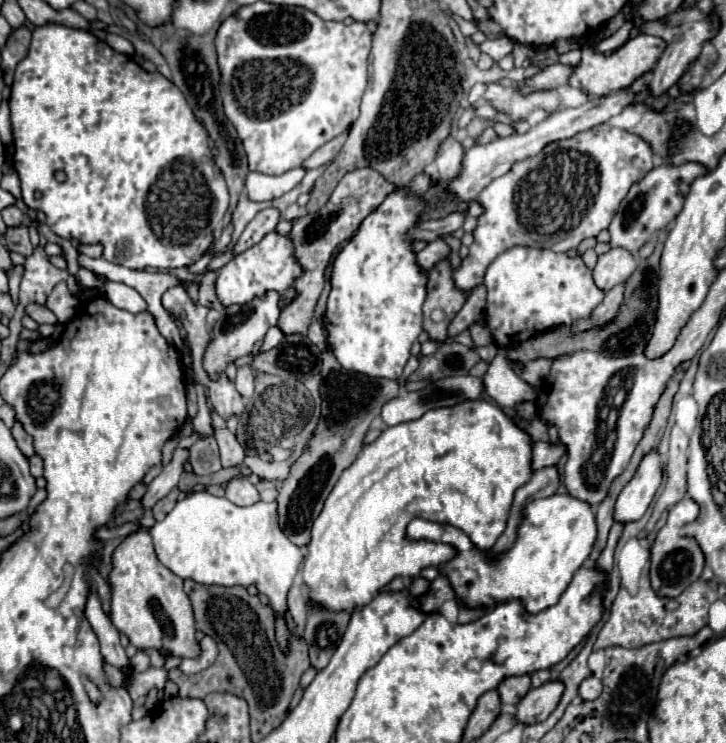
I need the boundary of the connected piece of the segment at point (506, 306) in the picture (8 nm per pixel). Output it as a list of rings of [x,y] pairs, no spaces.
[[[526,246],[502,252],[488,266],[484,286],[488,292],[486,324],[494,342],[504,348],[512,348],[560,324],[570,326],[574,320],[588,316],[604,298],[604,292],[592,280],[592,270],[586,268],[580,256],[568,258],[566,254]]]

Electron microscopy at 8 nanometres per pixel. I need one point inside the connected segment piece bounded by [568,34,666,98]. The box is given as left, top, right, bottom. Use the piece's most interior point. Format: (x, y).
(598, 75)

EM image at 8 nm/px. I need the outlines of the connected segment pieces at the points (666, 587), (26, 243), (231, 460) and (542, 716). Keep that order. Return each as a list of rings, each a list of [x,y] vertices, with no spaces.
[[[686,496],[676,506],[670,508],[668,522],[660,528],[654,544],[652,544],[652,564],[650,564],[650,580],[652,588],[658,596],[676,598],[684,592],[686,586],[690,586],[694,580],[700,578],[704,568],[704,554],[696,542],[696,538],[686,538],[680,534],[680,528],[688,522],[694,522],[698,518],[698,504]]]
[[[24,226],[8,228],[6,230],[6,244],[8,244],[8,250],[18,252],[26,258],[32,256],[32,252],[34,252],[34,248],[30,244],[30,238],[28,238],[28,228],[24,228]]]
[[[212,410],[210,412],[210,416],[212,416],[212,428],[214,428],[214,438],[216,438],[216,442],[218,442],[218,446],[220,446],[220,458],[222,458],[222,466],[224,468],[230,468],[230,466],[238,466],[242,460],[244,460],[244,456],[246,456],[246,452],[244,452],[244,448],[242,448],[242,444],[236,440],[236,436],[228,430],[228,426],[226,426],[226,420],[216,412],[216,410]]]
[[[548,680],[540,688],[530,688],[528,694],[518,702],[516,720],[522,724],[534,724],[546,720],[550,712],[558,706],[562,690],[564,686],[558,680]]]

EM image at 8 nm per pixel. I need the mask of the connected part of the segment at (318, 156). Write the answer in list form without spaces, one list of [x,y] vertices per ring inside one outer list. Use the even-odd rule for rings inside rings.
[[[344,132],[342,136],[338,136],[338,138],[330,140],[330,142],[326,142],[324,146],[320,146],[310,158],[306,158],[306,162],[302,162],[302,168],[304,168],[304,170],[312,170],[312,168],[320,168],[322,164],[332,162],[334,156],[338,154],[338,150],[342,148],[346,136],[348,136],[348,132]]]

